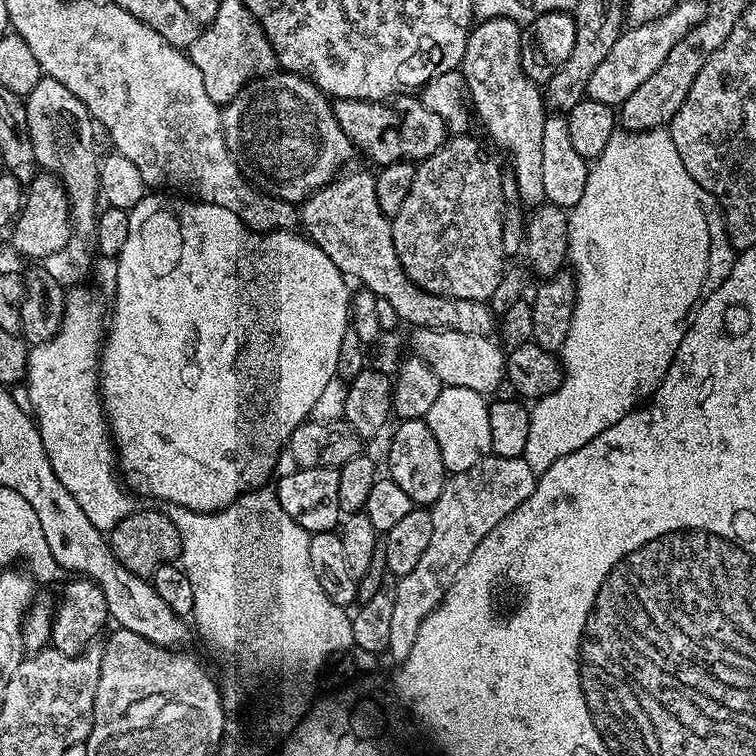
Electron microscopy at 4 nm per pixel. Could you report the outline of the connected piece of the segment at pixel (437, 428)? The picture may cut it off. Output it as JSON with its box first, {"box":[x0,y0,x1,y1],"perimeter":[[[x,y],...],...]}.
{"box":[426,386,491,473],"perimeter":[[[466,386],[441,387],[426,419],[430,426],[430,434],[434,434],[434,438],[438,441],[438,450],[442,450],[445,473],[470,470],[470,466],[482,462],[482,458],[491,453],[488,405],[485,393],[478,390],[466,390]]]}

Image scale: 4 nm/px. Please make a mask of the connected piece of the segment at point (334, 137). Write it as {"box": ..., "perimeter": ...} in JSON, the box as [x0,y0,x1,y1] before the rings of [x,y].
{"box":[220,70,354,202],"perimeter":[[[277,70],[247,84],[220,113],[226,146],[247,180],[271,196],[289,202],[303,202],[319,188],[336,179],[354,153],[352,137],[338,122],[333,101],[307,76]]]}

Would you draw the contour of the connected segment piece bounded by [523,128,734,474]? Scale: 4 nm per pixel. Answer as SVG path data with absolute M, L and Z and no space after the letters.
M651 128L646 132L616 131L600 157L589 167L586 190L582 190L582 198L578 198L576 205L568 212L568 260L576 281L576 305L574 318L570 318L570 334L558 353L562 365L562 379L558 390L535 401L530 408L530 435L526 437L523 458L532 472L537 474L545 472L550 466L554 466L554 462L558 462L558 458L566 458L566 454L574 454L574 450L598 438L602 430L614 426L614 422L618 422L627 412L639 408L651 397L662 382L662 378L670 370L678 354L678 346L690 330L692 317L704 305L704 299L729 276L733 259L734 249L728 240L728 232L724 229L724 214L720 204L688 173L688 168L683 165L682 158L678 155L671 131L664 128Z

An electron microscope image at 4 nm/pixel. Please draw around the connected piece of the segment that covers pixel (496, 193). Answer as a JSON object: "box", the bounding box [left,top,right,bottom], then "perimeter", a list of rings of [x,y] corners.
{"box":[391,136,506,302],"perimeter":[[[455,136],[445,140],[438,151],[416,164],[410,194],[406,194],[402,210],[391,217],[394,250],[398,254],[398,262],[402,262],[402,270],[422,290],[455,300],[488,302],[506,271],[506,255],[502,246],[502,168],[484,153],[478,141],[468,136]]]}

